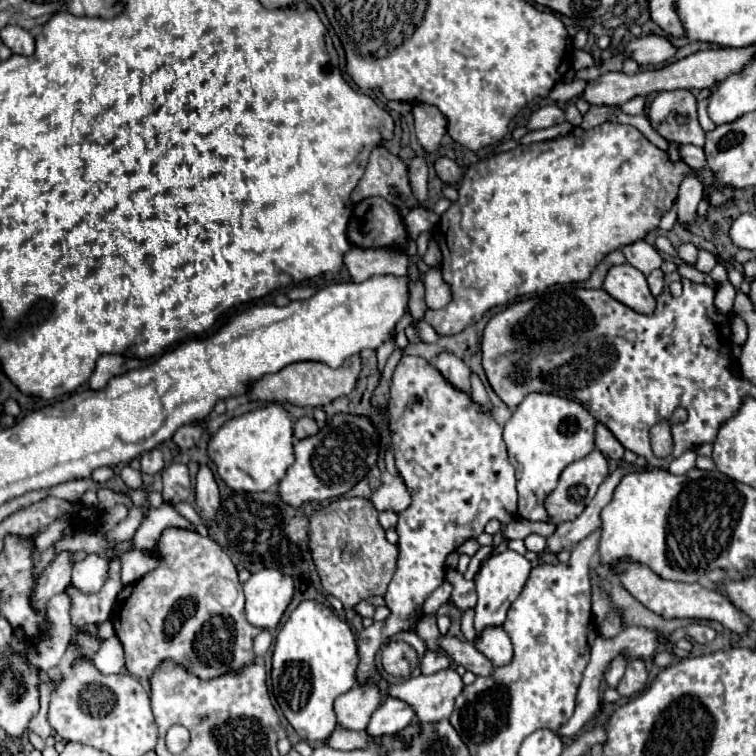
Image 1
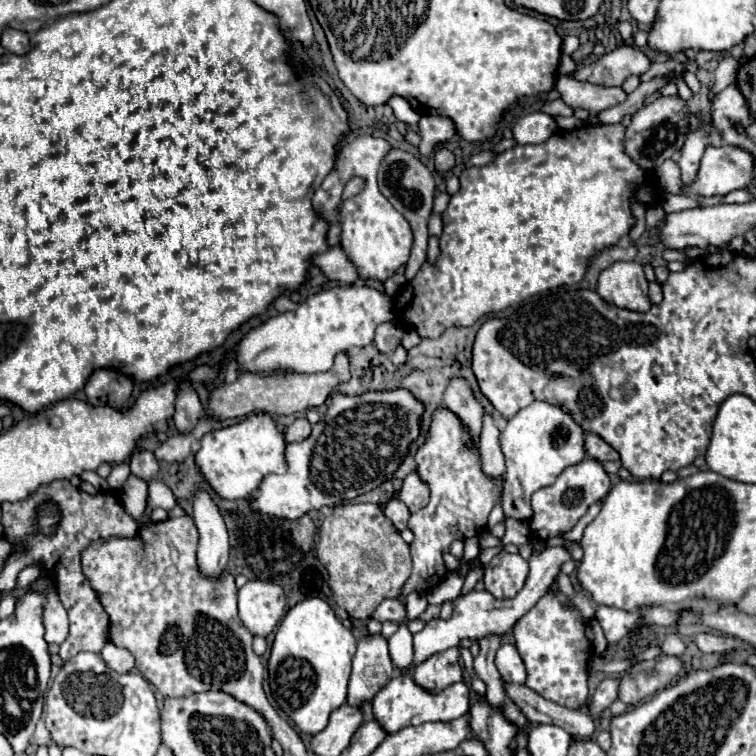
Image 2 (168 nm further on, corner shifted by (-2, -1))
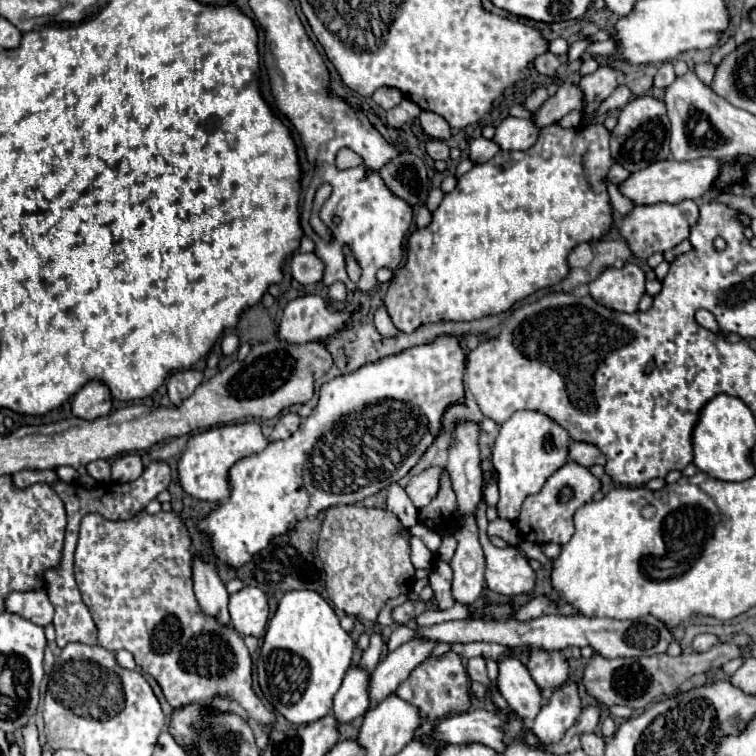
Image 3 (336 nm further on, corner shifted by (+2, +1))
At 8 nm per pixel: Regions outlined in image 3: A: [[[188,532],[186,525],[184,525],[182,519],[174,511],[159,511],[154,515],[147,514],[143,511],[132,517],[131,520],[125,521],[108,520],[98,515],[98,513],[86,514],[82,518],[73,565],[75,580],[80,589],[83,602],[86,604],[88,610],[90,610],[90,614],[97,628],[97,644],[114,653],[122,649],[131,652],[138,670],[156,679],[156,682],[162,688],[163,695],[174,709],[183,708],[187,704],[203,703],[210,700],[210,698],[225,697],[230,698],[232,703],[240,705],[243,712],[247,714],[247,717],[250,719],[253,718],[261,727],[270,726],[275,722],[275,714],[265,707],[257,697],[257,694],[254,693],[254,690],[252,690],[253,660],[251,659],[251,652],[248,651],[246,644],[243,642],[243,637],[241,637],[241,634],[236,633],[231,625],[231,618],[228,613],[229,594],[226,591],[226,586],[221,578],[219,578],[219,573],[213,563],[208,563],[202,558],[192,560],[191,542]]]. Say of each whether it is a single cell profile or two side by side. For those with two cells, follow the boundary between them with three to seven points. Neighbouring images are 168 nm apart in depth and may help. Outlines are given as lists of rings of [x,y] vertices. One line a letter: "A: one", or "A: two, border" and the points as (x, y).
A: two, border (192, 560), (192, 590), (199, 609), (206, 616), (213, 617), (222, 625), (232, 628)

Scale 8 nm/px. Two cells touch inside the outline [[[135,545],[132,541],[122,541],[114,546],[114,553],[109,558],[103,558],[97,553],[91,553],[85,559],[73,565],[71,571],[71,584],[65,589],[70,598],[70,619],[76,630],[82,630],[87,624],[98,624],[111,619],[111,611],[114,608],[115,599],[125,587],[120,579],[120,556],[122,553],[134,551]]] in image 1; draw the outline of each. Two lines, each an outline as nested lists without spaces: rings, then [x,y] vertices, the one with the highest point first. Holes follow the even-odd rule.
[[[131,540],[122,541],[114,546],[114,553],[109,556],[106,582],[98,592],[86,594],[72,584],[67,585],[65,593],[71,601],[70,619],[76,630],[82,630],[87,624],[96,625],[111,619],[115,599],[125,587],[120,579],[122,569],[120,556],[134,550],[135,545]]]
[[[91,553],[85,559],[73,565],[71,571],[71,584],[90,594],[98,592],[102,584],[106,582],[108,575],[109,558],[103,558],[97,553]]]

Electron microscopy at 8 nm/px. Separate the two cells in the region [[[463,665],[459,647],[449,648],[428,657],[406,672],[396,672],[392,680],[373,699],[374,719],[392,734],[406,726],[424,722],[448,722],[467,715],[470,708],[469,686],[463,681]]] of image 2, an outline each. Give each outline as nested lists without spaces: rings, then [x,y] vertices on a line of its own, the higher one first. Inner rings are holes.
[[[454,647],[428,657],[412,667],[410,673],[416,684],[428,691],[438,692],[450,684],[463,681],[462,669],[459,647]]]
[[[410,671],[396,672],[392,680],[377,692],[373,699],[374,719],[392,734],[406,726],[419,726],[424,722],[448,722],[467,715],[470,708],[469,686],[464,681],[450,684],[438,692],[422,688],[412,678]]]

